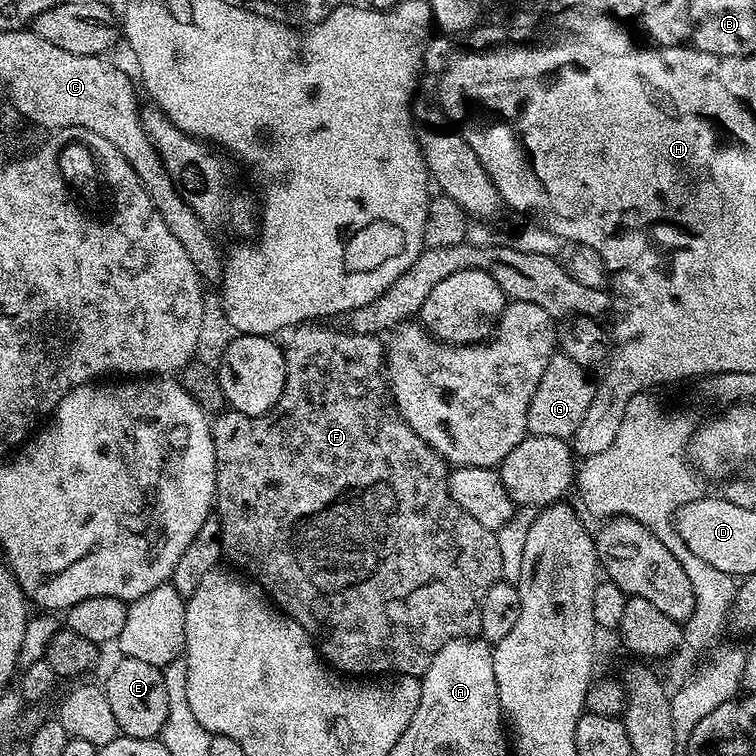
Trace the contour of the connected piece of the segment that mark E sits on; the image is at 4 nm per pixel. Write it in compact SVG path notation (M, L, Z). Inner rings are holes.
M129 656L117 661L108 681L103 681L102 684L106 699L110 702L110 710L114 713L114 722L118 722L120 732L130 738L157 739L164 728L167 710L170 708L163 671L150 666L150 662L138 662L138 658Z

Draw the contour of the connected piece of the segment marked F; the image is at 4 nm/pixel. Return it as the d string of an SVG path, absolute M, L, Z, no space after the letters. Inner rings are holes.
M309 322L299 325L291 329L288 344L283 345L284 361L286 362L286 382L282 394L278 398L275 408L271 408L265 416L247 416L241 412L233 412L224 410L217 420L211 421L212 425L212 441L214 442L214 458L216 459L216 494L214 512L220 522L220 547L223 555L229 565L235 566L237 569L243 570L249 577L259 584L271 597L272 603L287 616L293 616L299 624L307 630L308 635L312 637L315 645L320 650L320 655L335 671L341 674L351 674L356 678L372 678L377 674L399 674L401 676L418 676L423 677L424 671L430 666L430 662L434 658L434 654L438 654L438 650L442 650L442 646L446 646L446 642L451 640L462 640L472 638L479 633L482 626L482 598L486 598L486 590L490 590L490 586L494 586L502 578L502 553L498 550L498 542L496 541L496 533L493 529L482 526L482 522L478 522L478 518L474 518L470 514L466 514L466 510L462 510L462 506L458 506L458 502L454 502L454 498L450 498L450 490L448 489L448 473L450 465L448 461L442 459L436 451L430 446L426 446L426 442L422 442L422 438L418 438L418 434L414 434L414 430L410 430L410 426L400 416L400 412L396 408L396 404L392 401L388 391L388 382L386 379L386 348L381 341L374 336L366 334L358 334L350 332L343 327L340 328L323 328L325 325L320 322Z

